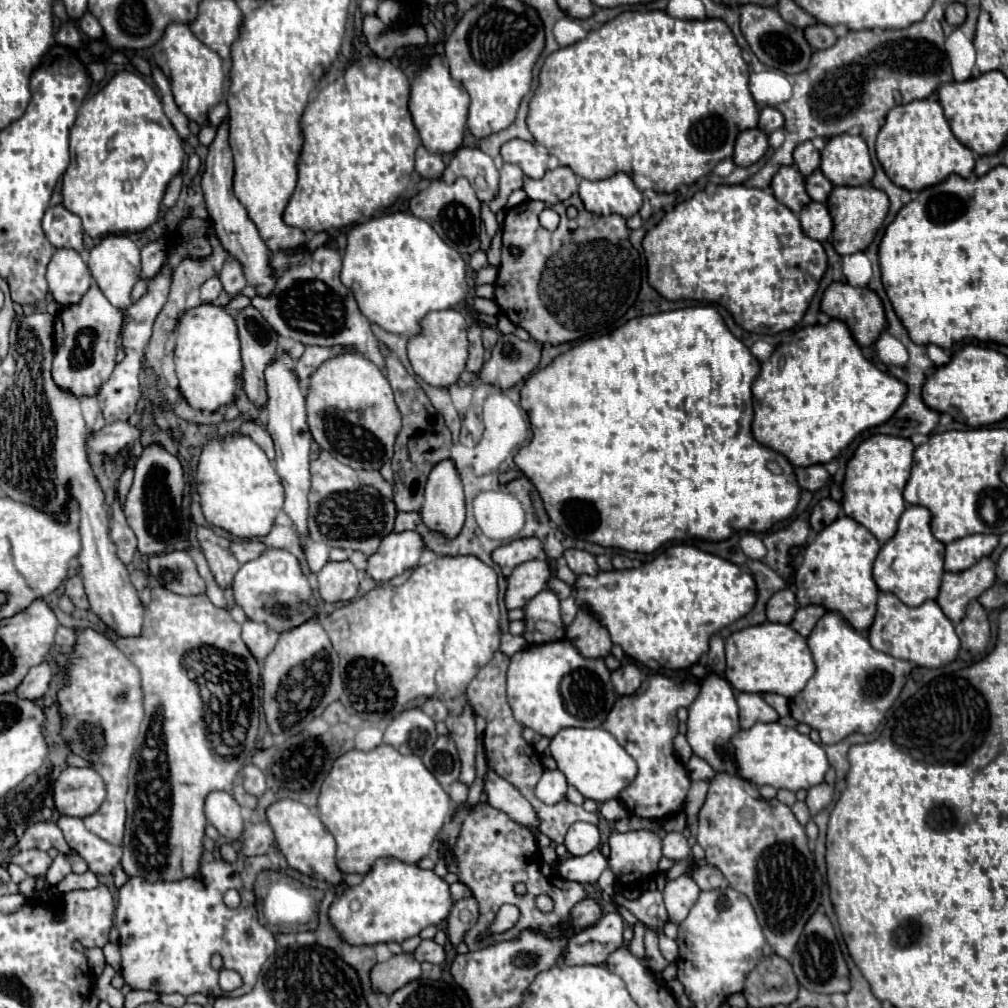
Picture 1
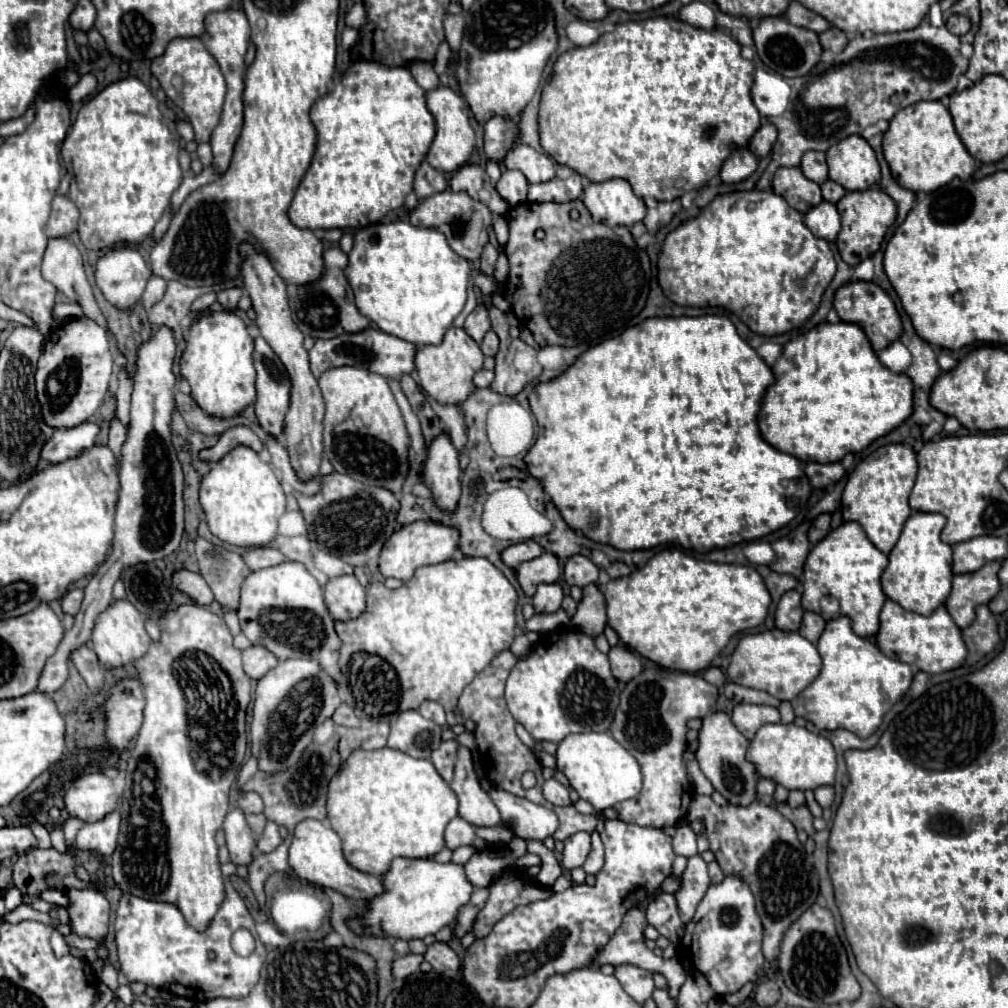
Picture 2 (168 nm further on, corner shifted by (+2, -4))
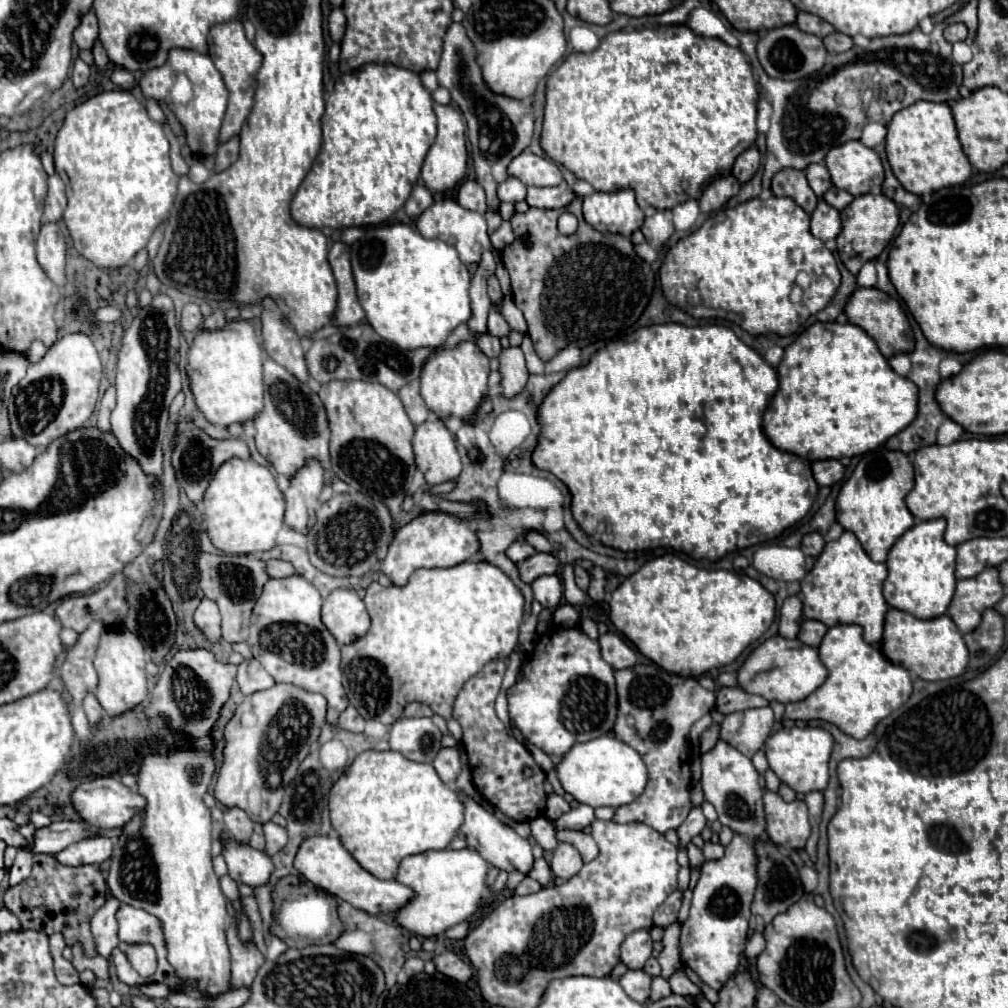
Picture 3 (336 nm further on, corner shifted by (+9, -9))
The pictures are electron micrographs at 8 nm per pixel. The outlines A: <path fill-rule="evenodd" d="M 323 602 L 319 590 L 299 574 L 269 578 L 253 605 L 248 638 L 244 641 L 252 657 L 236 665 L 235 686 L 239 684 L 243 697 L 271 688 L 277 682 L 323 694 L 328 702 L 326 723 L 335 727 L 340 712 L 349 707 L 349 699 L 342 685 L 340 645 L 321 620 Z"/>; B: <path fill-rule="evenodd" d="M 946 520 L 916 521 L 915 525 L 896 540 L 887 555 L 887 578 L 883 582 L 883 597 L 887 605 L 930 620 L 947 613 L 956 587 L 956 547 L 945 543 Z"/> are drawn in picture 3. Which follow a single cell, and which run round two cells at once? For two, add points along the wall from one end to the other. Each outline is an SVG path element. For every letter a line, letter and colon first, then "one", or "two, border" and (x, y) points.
A: two, border (252, 657), (257, 660), (276, 682)
B: one

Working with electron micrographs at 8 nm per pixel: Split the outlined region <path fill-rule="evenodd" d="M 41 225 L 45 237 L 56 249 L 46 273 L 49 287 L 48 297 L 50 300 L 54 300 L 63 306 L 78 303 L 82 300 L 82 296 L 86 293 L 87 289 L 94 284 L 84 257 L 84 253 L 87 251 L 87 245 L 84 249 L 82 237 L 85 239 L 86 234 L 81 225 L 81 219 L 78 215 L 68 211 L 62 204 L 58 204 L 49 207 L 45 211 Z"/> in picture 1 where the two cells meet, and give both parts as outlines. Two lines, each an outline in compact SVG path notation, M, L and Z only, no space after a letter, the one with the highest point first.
M62 204L49 207L45 211L41 225L45 237L55 249L74 249L81 255L86 253L87 245L84 249L82 241L82 237L85 239L86 234L81 219Z
M56 249L48 265L48 297L60 305L80 302L94 282L84 255L74 249Z

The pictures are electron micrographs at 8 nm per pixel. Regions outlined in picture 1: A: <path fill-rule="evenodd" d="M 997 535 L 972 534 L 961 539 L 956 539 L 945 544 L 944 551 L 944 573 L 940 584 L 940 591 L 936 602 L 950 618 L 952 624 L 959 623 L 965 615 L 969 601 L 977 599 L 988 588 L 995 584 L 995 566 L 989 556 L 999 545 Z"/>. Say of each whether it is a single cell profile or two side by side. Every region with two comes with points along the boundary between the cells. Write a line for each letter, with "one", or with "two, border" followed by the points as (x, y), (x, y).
A: two, border (988, 557), (980, 558), (963, 570), (945, 572)

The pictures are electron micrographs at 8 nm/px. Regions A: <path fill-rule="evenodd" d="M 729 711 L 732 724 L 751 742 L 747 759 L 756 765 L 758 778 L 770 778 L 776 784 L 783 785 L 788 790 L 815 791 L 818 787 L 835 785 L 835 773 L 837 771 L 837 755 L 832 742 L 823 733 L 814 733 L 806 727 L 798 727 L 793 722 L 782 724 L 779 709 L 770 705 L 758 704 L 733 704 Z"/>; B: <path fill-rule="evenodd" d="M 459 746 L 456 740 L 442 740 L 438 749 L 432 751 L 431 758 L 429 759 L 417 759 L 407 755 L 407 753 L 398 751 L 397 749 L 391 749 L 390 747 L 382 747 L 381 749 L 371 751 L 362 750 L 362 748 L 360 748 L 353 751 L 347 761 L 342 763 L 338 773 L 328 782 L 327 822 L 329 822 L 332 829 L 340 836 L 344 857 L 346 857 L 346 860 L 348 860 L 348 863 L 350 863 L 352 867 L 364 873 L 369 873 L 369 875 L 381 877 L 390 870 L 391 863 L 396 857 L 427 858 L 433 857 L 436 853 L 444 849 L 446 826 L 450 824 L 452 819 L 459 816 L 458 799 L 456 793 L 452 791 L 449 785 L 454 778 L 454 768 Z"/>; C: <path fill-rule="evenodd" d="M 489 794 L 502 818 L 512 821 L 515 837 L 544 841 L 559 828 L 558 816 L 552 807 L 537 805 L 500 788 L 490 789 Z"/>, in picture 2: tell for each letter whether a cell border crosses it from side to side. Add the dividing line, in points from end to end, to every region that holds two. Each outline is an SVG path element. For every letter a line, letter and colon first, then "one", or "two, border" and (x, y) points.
A: two, border (780, 723), (764, 724), (755, 733), (751, 742)
B: two, border (431, 758), (431, 763), (437, 772), (449, 783)
C: one

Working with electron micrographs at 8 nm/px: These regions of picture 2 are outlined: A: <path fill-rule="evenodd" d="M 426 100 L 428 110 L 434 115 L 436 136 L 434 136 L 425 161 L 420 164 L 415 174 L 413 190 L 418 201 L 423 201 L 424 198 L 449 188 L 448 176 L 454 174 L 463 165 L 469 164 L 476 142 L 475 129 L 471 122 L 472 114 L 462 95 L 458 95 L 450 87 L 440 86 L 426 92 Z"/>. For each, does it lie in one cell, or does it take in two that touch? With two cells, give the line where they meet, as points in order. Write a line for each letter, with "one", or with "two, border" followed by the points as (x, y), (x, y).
A: two, border (425, 161), (437, 168), (448, 175)

